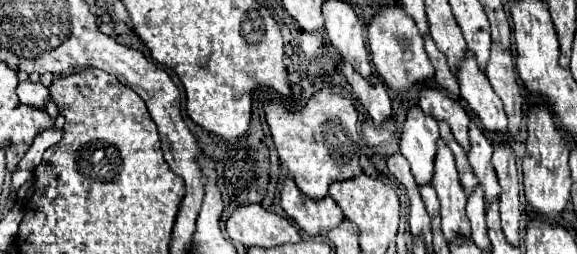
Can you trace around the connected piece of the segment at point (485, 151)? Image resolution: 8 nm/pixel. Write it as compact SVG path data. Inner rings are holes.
M470 122L470 150L468 160L472 164L472 170L480 182L480 186L486 192L486 202L492 202L492 198L500 196L500 184L492 166L492 138L476 126L476 122Z

